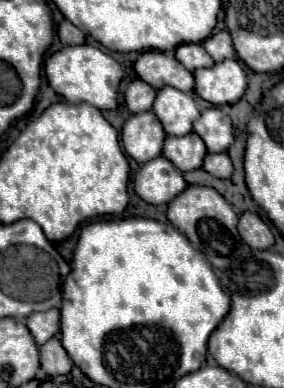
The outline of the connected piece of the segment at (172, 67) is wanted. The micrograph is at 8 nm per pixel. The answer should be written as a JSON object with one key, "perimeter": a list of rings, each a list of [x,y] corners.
{"perimeter":[[[161,51],[141,53],[139,59],[135,61],[135,71],[153,89],[161,89],[169,85],[189,93],[193,91],[195,85],[193,73],[185,71],[185,67],[181,67],[181,63],[177,63],[175,57]]]}

